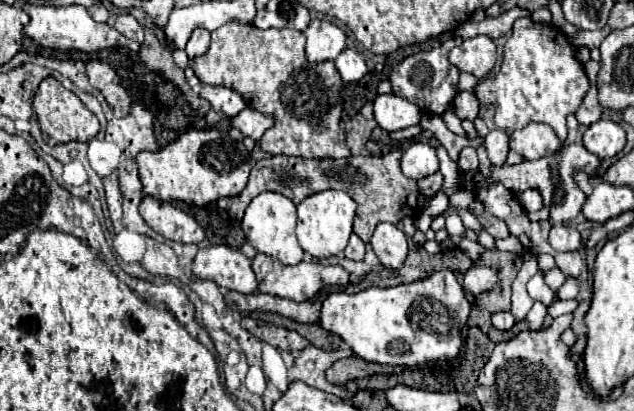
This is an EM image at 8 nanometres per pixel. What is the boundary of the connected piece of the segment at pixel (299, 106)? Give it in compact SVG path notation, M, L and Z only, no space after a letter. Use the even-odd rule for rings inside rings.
M231 20L221 28L211 32L211 46L203 56L189 60L189 66L197 74L203 84L223 84L237 90L247 106L271 114L275 118L275 126L263 134L259 140L261 150L269 154L287 154L287 156L301 156L301 158L349 158L351 152L345 144L345 134L339 128L341 120L341 76L331 60L321 64L311 64L305 56L305 34L301 30L291 28L269 28L261 30L253 24L237 24Z

